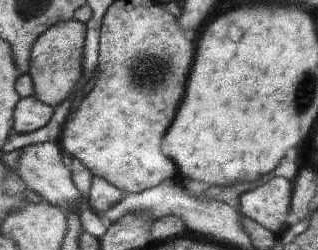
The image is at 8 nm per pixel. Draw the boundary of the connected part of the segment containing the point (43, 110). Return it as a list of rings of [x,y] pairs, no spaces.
[[[23,97],[16,108],[17,133],[24,136],[45,128],[54,119],[55,107],[39,100],[39,97]]]

